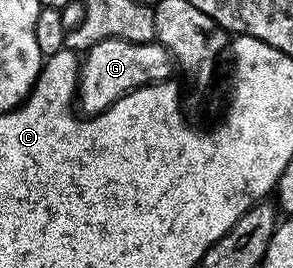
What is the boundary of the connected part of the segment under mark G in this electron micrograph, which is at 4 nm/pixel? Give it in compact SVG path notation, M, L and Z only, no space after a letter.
M108 38L89 45L85 52L80 60L76 104L90 118L124 98L124 94L143 88L146 84L159 84L162 80L169 80L175 75L173 72L176 72L174 57L155 39L128 42L124 38Z

